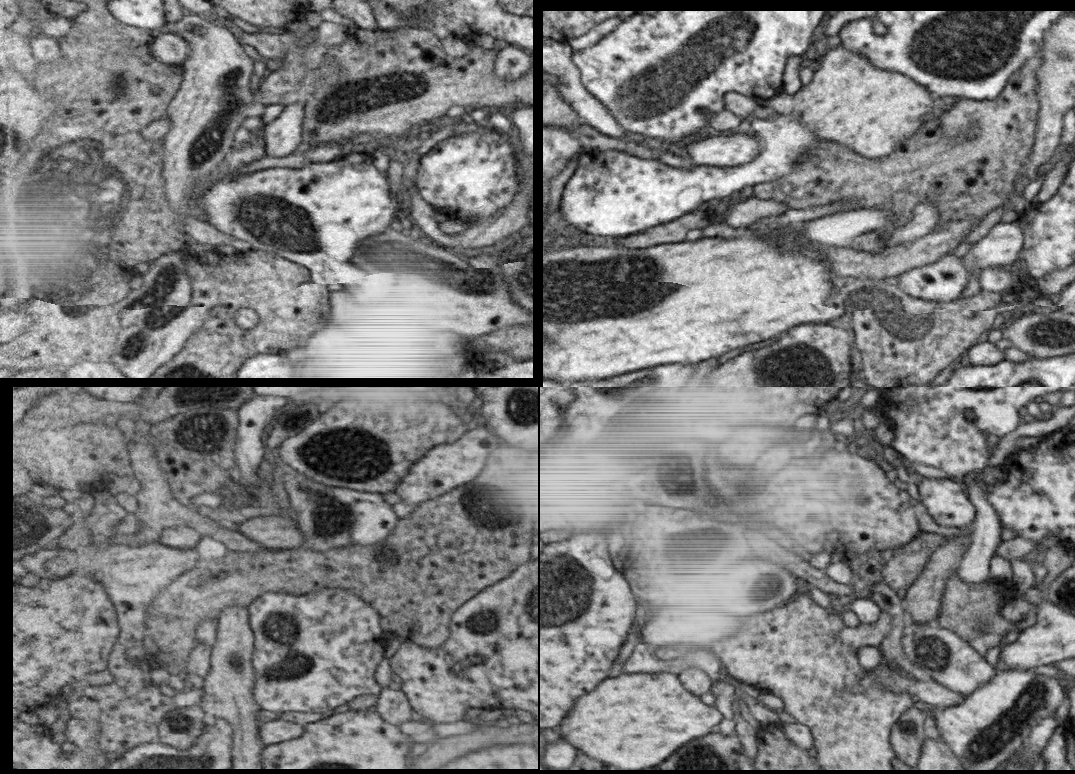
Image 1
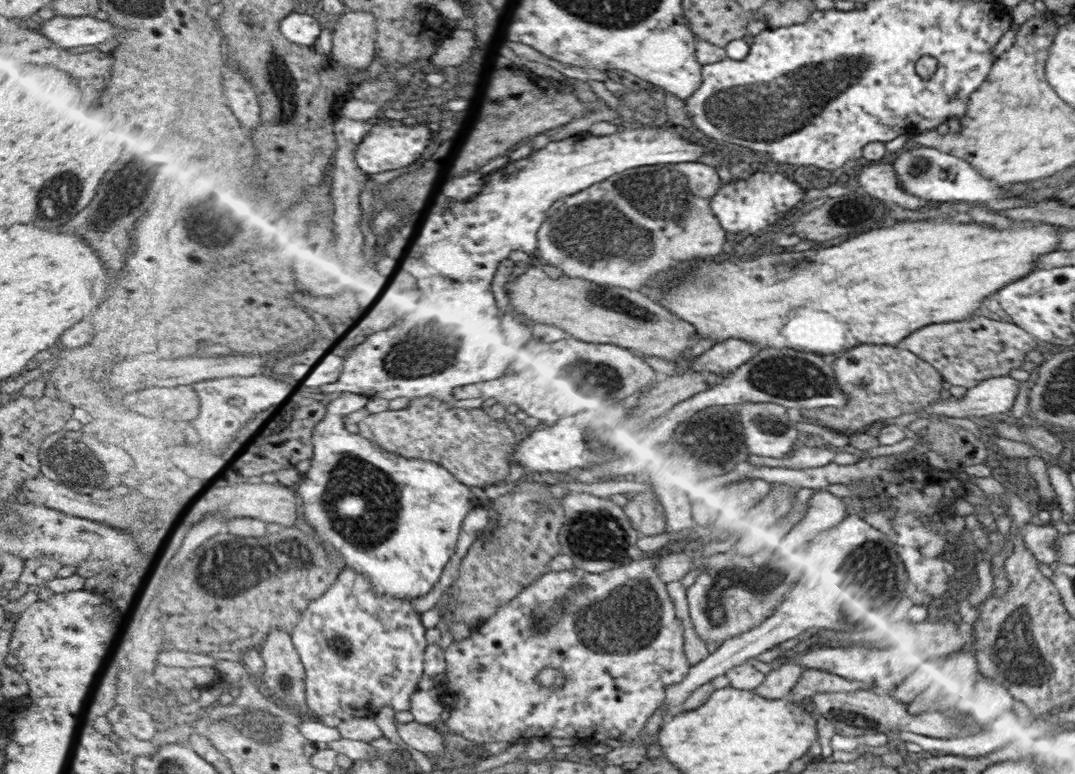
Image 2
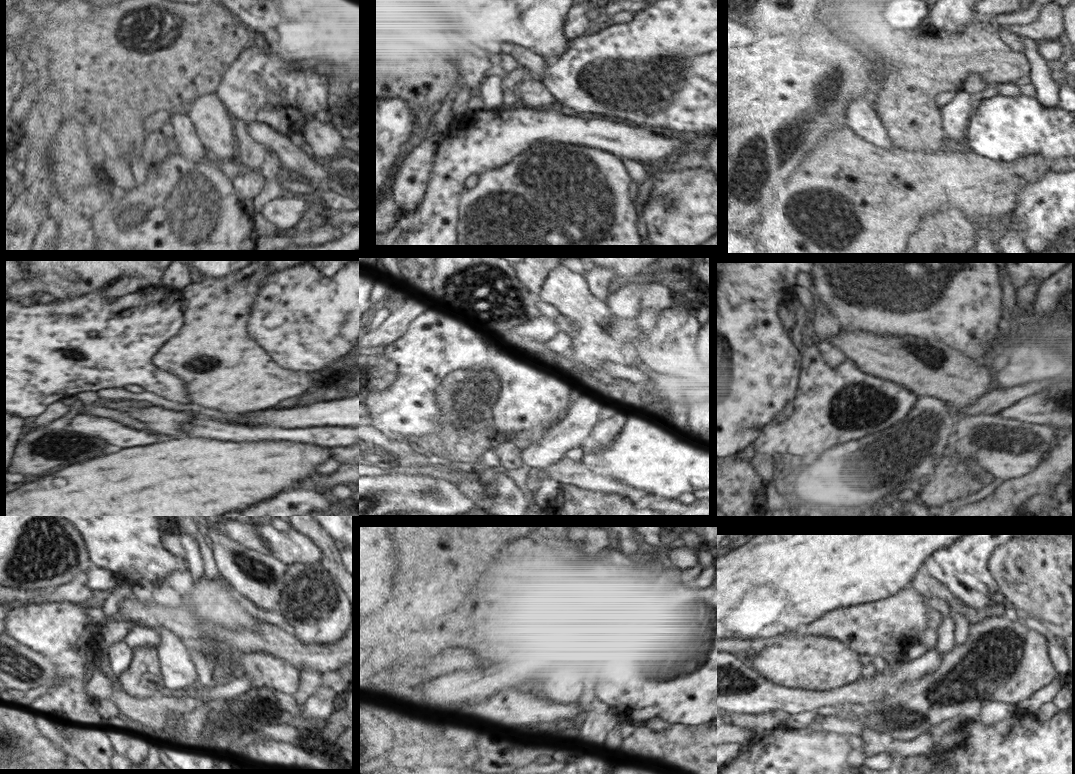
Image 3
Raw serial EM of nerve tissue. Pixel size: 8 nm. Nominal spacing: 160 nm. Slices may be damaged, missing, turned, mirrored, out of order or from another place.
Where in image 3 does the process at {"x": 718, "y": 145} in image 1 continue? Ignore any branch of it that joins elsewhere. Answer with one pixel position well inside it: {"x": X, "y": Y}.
{"x": 120, "y": 435}

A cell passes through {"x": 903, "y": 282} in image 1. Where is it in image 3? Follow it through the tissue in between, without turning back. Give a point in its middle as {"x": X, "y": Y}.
{"x": 964, "y": 568}

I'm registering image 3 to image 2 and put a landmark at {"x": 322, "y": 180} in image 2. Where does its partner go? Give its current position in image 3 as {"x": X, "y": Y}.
{"x": 952, "y": 171}

